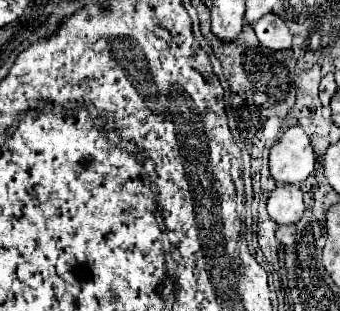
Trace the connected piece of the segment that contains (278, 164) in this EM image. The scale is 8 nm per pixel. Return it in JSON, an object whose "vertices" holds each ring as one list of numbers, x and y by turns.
{"vertices":[[290,127,270,149,270,173,278,185,300,185,314,171,314,149,300,127]]}

